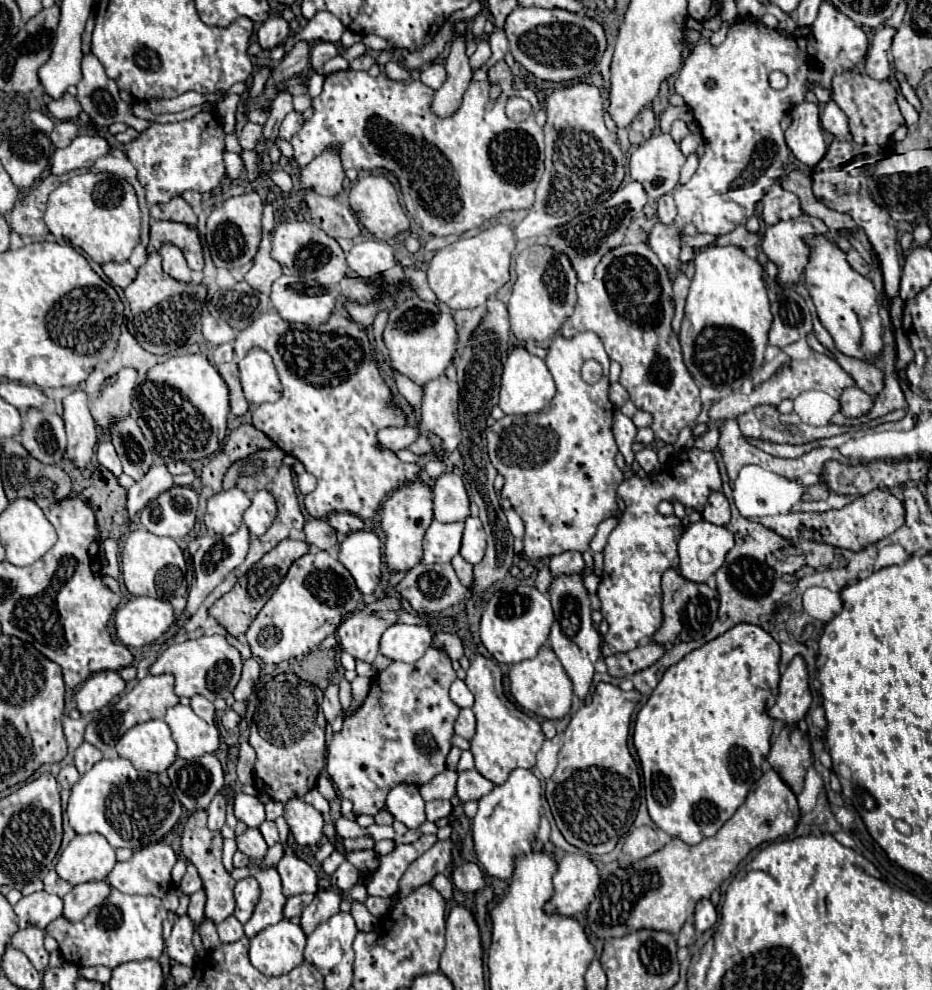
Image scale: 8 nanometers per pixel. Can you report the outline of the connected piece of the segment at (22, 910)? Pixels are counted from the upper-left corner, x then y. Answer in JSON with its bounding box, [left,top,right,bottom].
[15,892,63,930]

